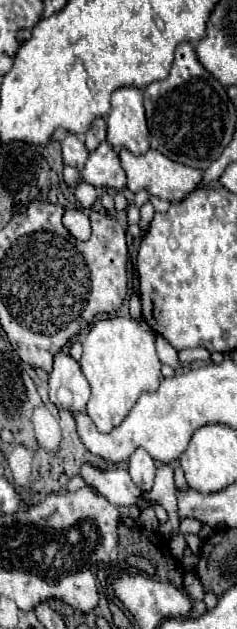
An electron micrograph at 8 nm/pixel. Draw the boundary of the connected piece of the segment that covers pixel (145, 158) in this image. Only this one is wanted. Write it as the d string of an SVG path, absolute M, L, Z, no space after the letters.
M123 148L123 150L119 150L119 158L121 158L121 166L127 174L127 186L131 192L147 190L151 196L157 196L161 200L179 202L179 200L185 200L203 182L203 170L195 170L191 166L183 166L179 162L173 162L157 150L149 150L143 156L135 156Z

